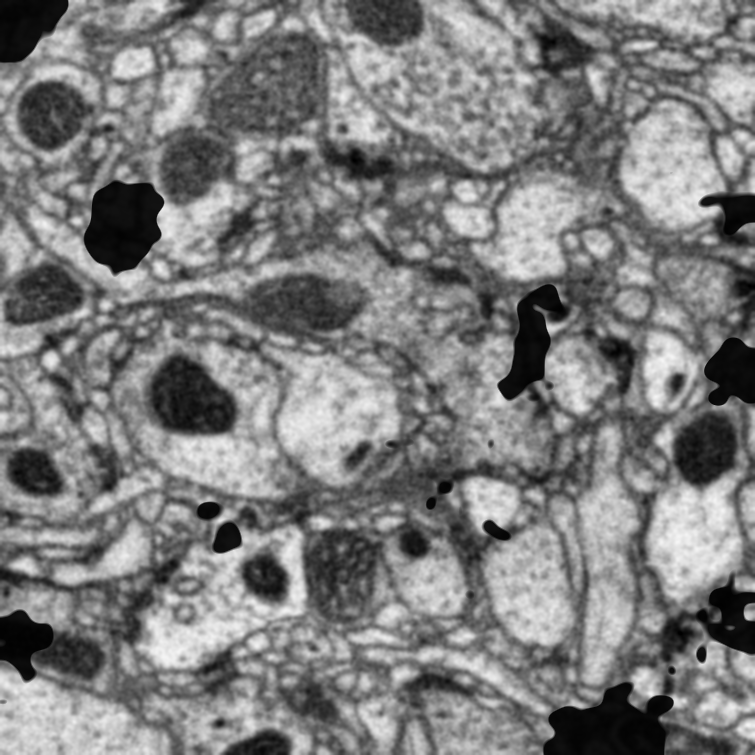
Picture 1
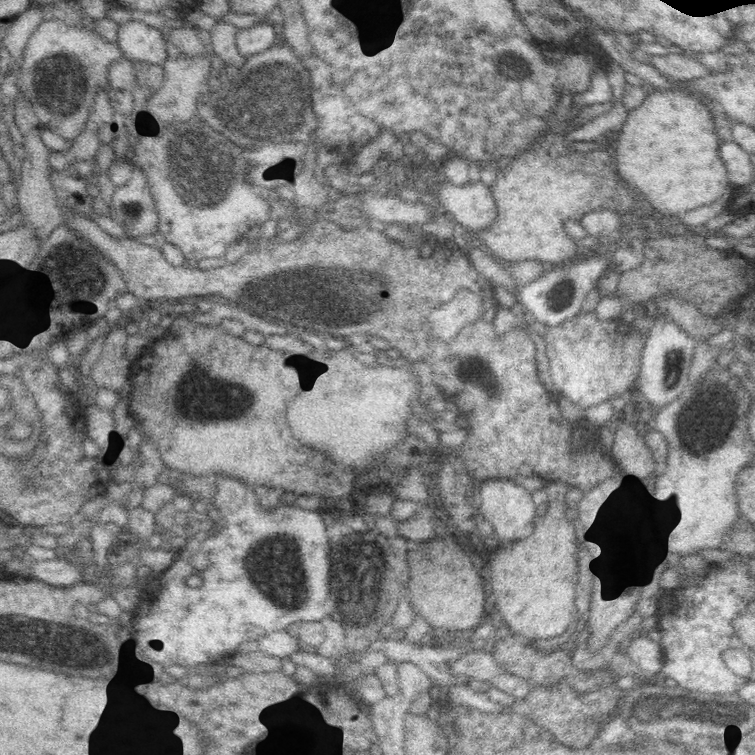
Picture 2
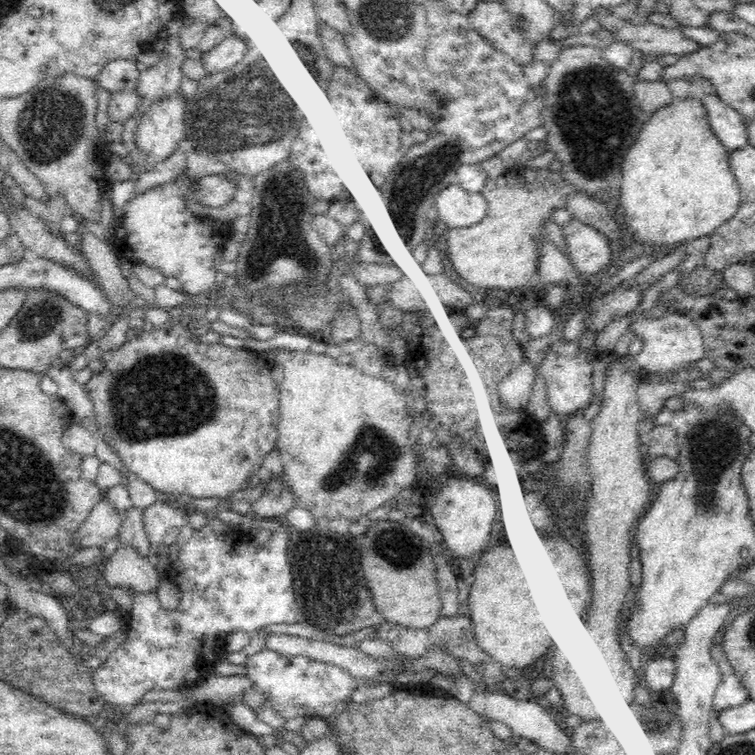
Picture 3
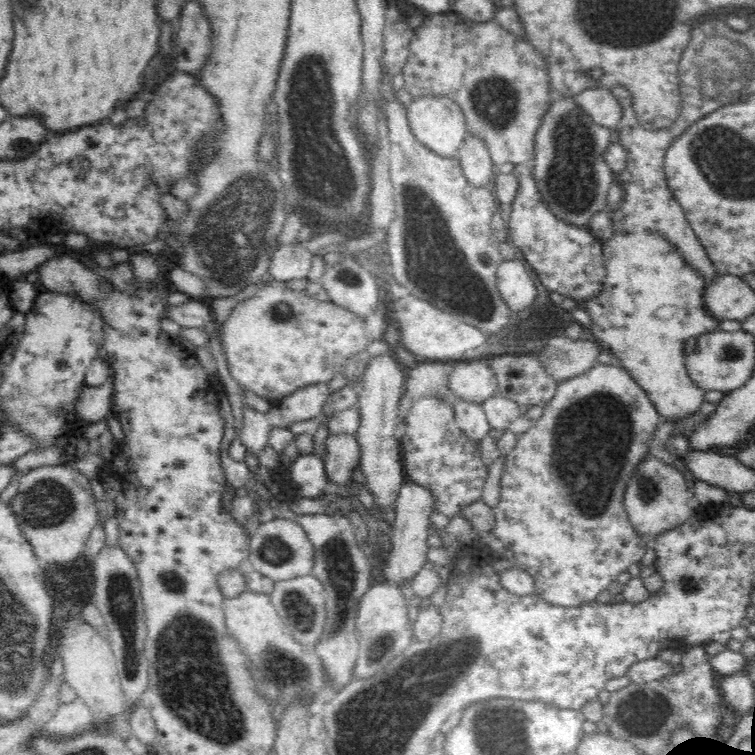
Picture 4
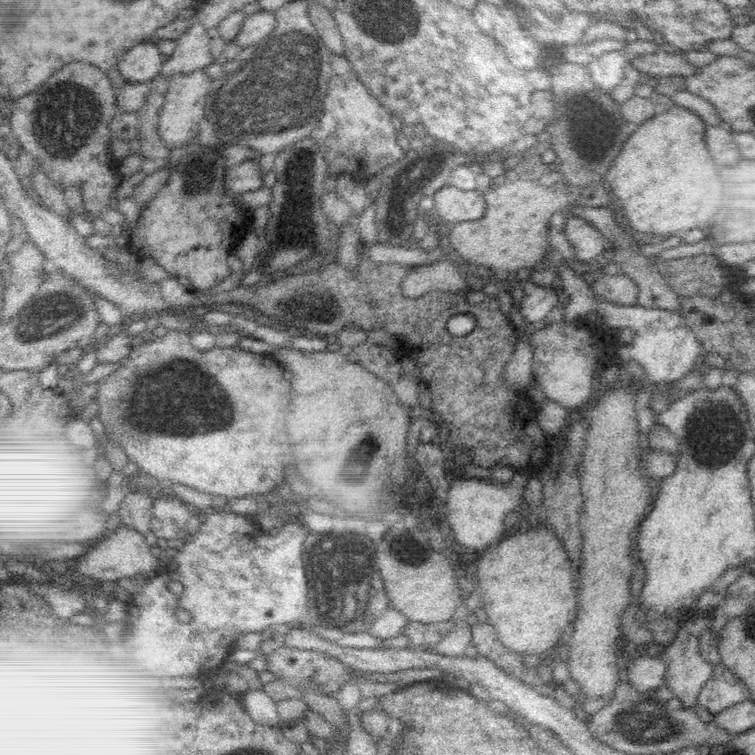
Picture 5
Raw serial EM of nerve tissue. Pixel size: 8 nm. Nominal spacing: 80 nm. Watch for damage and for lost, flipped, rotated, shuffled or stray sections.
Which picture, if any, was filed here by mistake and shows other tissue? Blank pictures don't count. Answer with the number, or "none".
4

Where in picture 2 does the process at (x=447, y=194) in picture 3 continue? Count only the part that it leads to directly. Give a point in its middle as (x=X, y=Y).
(x=474, y=206)

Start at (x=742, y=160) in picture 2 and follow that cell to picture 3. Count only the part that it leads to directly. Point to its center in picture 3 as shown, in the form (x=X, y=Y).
(x=729, y=126)

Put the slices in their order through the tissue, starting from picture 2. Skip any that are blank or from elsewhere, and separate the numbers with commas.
2, 1, 5, 3

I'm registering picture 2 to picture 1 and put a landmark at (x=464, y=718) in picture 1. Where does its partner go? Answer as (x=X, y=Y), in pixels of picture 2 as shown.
(x=468, y=729)

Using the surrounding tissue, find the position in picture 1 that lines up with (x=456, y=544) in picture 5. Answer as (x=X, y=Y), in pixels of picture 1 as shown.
(x=463, y=537)

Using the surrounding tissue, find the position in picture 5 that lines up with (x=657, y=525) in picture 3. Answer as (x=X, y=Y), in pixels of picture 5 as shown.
(x=654, y=528)

